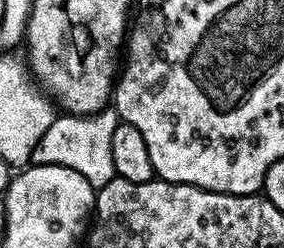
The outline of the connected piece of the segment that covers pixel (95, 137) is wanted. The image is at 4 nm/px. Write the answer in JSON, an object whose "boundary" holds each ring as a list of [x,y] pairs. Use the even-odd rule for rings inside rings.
{"boundary":[[[113,107],[100,109],[98,113],[58,115],[35,146],[32,164],[71,167],[71,171],[79,171],[79,175],[83,175],[94,190],[102,189],[117,176],[115,163],[111,159],[111,139],[115,136],[118,123],[117,110]]]}

